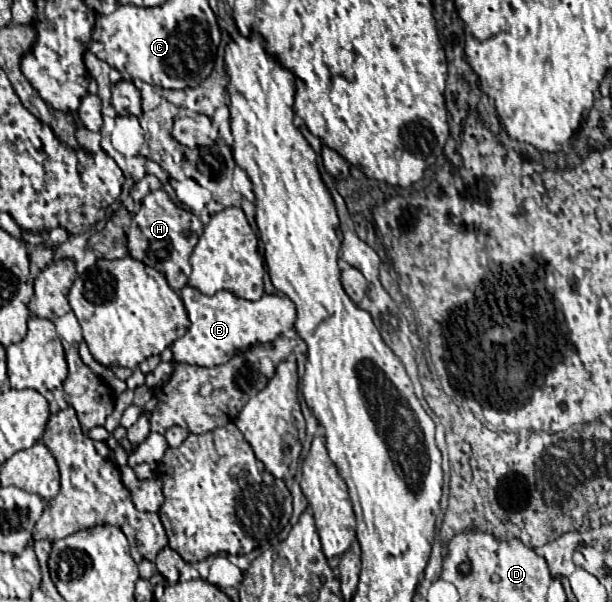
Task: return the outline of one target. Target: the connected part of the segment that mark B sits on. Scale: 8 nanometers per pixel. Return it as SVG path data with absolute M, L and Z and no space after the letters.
M185 286L179 294L185 302L191 326L189 332L185 332L185 336L175 340L171 346L175 362L207 368L219 366L229 362L239 350L257 342L271 342L295 324L295 304L287 296L263 294L261 300L251 302L231 294L229 290L219 290L213 296L205 296L191 286Z

